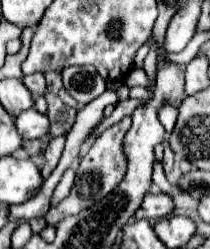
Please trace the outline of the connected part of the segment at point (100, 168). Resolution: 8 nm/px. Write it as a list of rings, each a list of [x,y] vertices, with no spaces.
[[[125,116],[117,124],[113,124],[111,128],[107,128],[95,142],[93,146],[89,148],[89,152],[81,158],[81,164],[75,172],[75,186],[73,186],[73,192],[69,198],[65,198],[59,206],[51,208],[45,216],[47,224],[57,224],[59,220],[63,220],[65,216],[73,216],[73,214],[79,214],[81,210],[93,206],[95,202],[99,202],[99,198],[105,198],[109,192],[113,192],[117,188],[117,184],[125,178],[125,172],[127,172],[127,156],[125,156],[125,150],[123,150],[123,138],[125,138],[125,132],[129,130],[131,125],[131,117]]]

